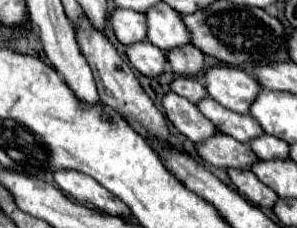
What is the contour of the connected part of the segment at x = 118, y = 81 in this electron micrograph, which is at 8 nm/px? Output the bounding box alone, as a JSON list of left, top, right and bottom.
[75,17,169,139]

